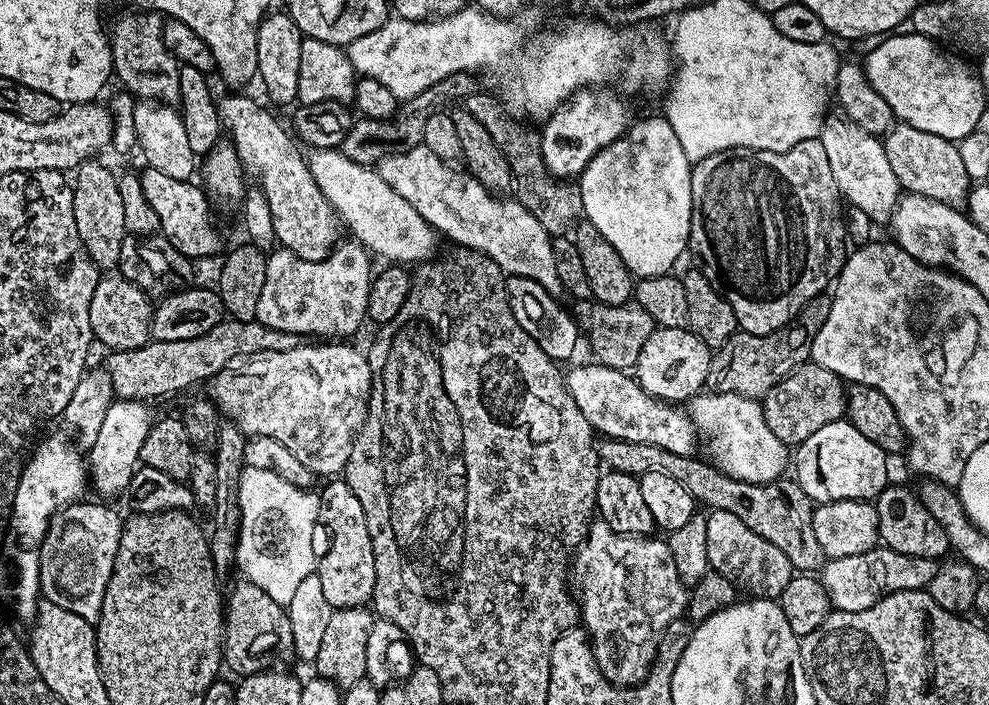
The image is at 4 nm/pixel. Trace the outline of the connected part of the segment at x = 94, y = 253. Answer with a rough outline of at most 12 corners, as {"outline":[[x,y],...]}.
{"outline":[[74,172],[74,226],[96,267],[120,263],[126,235],[117,173]]}

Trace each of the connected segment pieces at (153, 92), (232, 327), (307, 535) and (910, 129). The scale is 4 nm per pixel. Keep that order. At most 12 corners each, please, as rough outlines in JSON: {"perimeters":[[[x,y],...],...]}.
{"perimeters":[[[161,13],[110,24],[115,79],[140,100],[175,105],[180,61]],[[226,318],[202,338],[113,351],[121,400],[184,392],[301,337]],[[245,467],[236,568],[288,605],[316,571],[320,498]],[[901,122],[882,139],[905,193],[953,206],[970,179],[953,141]]]}

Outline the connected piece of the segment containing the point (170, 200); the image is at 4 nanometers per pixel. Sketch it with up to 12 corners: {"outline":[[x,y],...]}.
{"outline":[[150,167],[138,176],[160,232],[189,258],[214,255],[209,193]]}

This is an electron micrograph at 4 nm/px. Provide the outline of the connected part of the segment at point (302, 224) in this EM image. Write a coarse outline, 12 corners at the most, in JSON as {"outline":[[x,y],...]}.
{"outline":[[221,95],[220,123],[260,168],[279,247],[310,262],[342,221],[301,145],[258,101]]}

